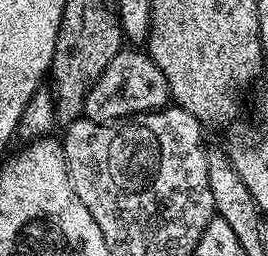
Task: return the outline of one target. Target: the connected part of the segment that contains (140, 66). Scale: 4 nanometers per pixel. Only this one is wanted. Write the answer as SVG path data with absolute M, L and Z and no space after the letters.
M122 50L102 70L98 82L85 92L83 115L95 124L106 124L125 118L136 118L145 112L158 112L171 99L169 83L162 70L144 50Z

